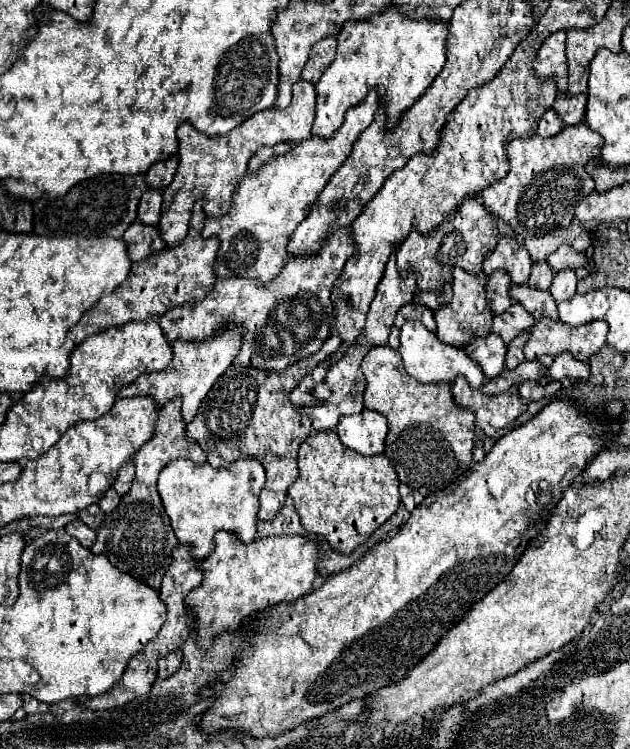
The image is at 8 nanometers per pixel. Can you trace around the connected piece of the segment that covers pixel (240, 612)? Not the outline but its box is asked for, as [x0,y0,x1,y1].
[187,530,319,650]

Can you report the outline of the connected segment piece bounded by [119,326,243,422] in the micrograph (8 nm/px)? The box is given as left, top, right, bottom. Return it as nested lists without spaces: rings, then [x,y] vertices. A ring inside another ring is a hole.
[[[223,326],[215,338],[207,338],[203,342],[173,342],[173,360],[171,364],[153,374],[143,374],[129,386],[125,386],[119,392],[119,398],[129,398],[129,396],[153,396],[159,406],[163,406],[167,400],[181,396],[183,400],[183,420],[191,422],[201,400],[207,396],[209,388],[215,384],[215,380],[233,364],[235,356],[239,354],[239,346],[243,344],[243,334],[239,334],[237,326]]]

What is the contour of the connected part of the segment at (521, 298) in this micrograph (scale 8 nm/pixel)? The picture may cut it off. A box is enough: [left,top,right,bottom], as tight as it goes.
[511,284,557,320]

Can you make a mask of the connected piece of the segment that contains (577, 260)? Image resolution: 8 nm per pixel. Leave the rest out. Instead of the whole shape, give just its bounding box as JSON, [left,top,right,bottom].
[547,246,587,272]

